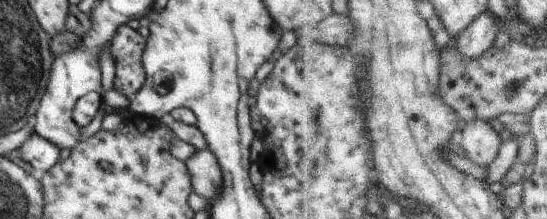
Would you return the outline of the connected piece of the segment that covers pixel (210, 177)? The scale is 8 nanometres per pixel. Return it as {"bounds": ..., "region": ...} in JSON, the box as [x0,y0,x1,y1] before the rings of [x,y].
{"bounds":[185,150,222,202],"region":[[[197,150],[192,158],[185,160],[190,172],[192,190],[203,196],[208,202],[218,198],[222,188],[222,170],[216,156],[210,150]]]}

